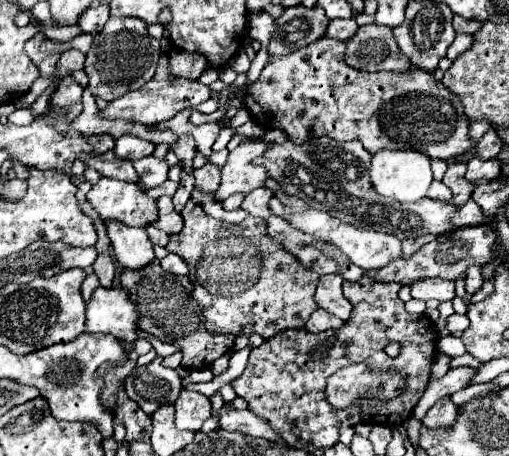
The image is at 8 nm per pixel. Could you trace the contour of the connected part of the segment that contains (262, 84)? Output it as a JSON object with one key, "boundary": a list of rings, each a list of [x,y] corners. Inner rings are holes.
{"boundary":[[[322,37],[310,47],[286,55],[270,55],[258,81],[242,87],[242,101],[254,123],[266,129],[286,131],[294,143],[304,143],[310,137],[332,137],[338,141],[360,141],[368,153],[380,149],[412,149],[430,159],[460,157],[476,147],[468,135],[468,117],[456,93],[444,87],[428,71],[410,69],[408,73],[368,73],[346,65],[346,41]]]}

